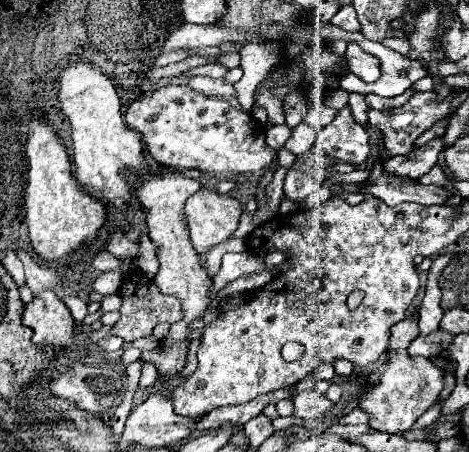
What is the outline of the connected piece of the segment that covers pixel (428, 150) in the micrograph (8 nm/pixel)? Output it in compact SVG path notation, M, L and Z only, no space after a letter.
M438 136L428 144L424 144L420 150L414 150L404 156L392 156L390 160L384 162L384 170L402 178L416 180L438 162L438 154L442 150L444 150L444 136Z

